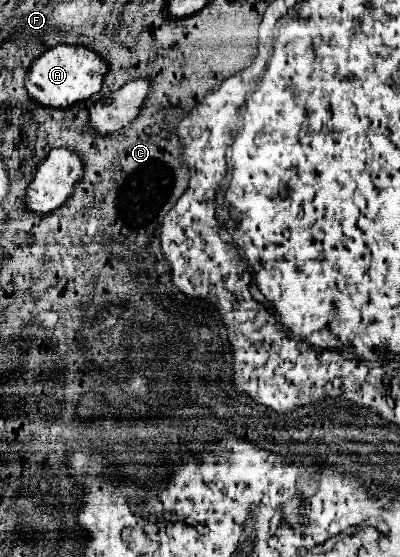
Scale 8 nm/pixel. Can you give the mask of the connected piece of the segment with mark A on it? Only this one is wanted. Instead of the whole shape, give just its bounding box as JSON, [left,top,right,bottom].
[25,44,107,108]

